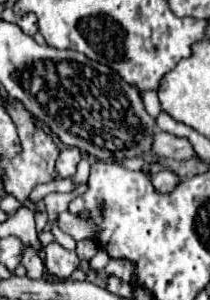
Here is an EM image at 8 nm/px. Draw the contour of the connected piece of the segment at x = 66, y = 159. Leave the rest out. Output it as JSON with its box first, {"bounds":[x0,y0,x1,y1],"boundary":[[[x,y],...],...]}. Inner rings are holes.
{"bounds":[56,147,80,181],"boundary":[[[76,147],[64,149],[56,159],[56,181],[66,179],[66,177],[72,179],[74,173],[76,173],[78,161],[80,161],[80,151]]]}

